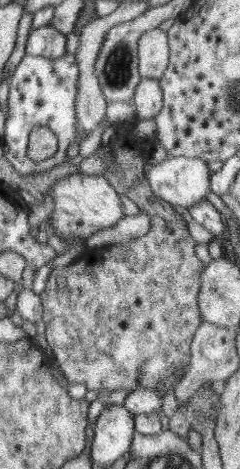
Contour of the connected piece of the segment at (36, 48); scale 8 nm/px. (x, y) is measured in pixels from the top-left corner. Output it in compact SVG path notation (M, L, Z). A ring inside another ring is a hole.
M51 26L32 28L26 39L25 53L56 59L66 53L66 36Z

